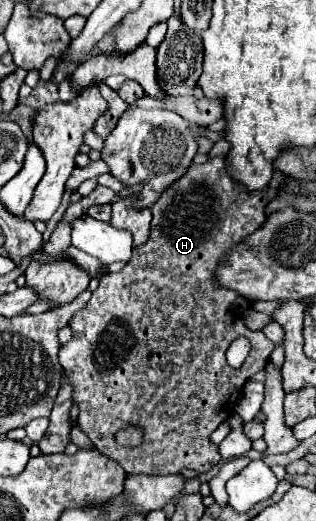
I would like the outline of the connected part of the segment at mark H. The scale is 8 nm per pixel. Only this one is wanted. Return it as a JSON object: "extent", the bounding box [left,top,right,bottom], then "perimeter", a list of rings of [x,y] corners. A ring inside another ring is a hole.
{"extent":[59,156,285,476],"perimeter":[[[215,156],[215,158],[209,158],[207,162],[203,164],[193,164],[185,176],[181,176],[181,180],[175,180],[167,192],[163,192],[157,200],[157,204],[153,204],[153,220],[151,220],[151,234],[149,234],[149,240],[137,248],[133,248],[133,258],[127,262],[127,266],[117,272],[117,274],[105,274],[99,278],[99,288],[93,292],[91,300],[87,302],[87,306],[79,312],[75,312],[75,316],[71,318],[69,326],[73,330],[73,338],[61,346],[59,350],[59,362],[65,370],[65,376],[71,378],[73,382],[73,400],[79,404],[79,426],[81,430],[87,432],[89,440],[93,442],[95,448],[99,448],[105,456],[117,460],[121,464],[121,468],[131,476],[131,474],[177,474],[179,470],[197,470],[197,472],[207,472],[211,470],[211,466],[219,464],[221,460],[221,454],[219,454],[219,448],[209,440],[209,434],[219,426],[223,424],[235,410],[237,402],[239,402],[239,396],[243,392],[243,386],[245,382],[249,380],[249,376],[257,374],[259,370],[265,368],[267,360],[269,360],[269,354],[273,352],[275,344],[261,332],[261,330],[251,330],[243,324],[235,324],[237,320],[237,314],[235,314],[235,300],[239,298],[237,292],[229,292],[227,288],[221,288],[215,280],[213,280],[213,272],[217,272],[217,264],[221,264],[221,258],[225,258],[229,254],[229,248],[237,246],[245,236],[253,234],[265,220],[265,206],[273,200],[273,196],[277,194],[277,188],[283,184],[285,180],[285,174],[281,170],[275,170],[269,186],[263,190],[263,192],[249,192],[243,184],[237,184],[235,180],[231,180],[229,176],[229,170],[227,170],[227,162],[225,162],[225,156]],[[239,336],[245,336],[249,342],[251,342],[251,352],[245,360],[245,366],[241,368],[231,368],[225,360],[225,352],[227,348],[231,346],[231,342]],[[127,424],[137,424],[143,428],[145,436],[143,436],[143,444],[139,448],[125,448],[125,446],[119,446],[113,438],[113,434],[117,430],[121,430],[123,426]]]}

